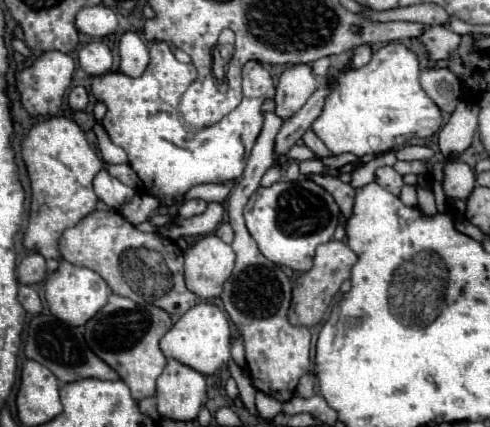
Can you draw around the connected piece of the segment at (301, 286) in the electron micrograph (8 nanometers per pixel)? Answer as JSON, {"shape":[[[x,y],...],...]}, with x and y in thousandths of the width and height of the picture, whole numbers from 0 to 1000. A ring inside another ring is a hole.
{"shape":[[[671,562],[655,571],[643,590],[639,628],[622,642],[614,642],[602,660],[598,674],[598,703],[590,721],[590,754],[594,759],[614,759],[614,763],[639,763],[651,759],[667,717],[676,712],[680,693],[692,684],[696,665],[716,651],[716,628],[729,614],[729,595],[696,562]]]}

